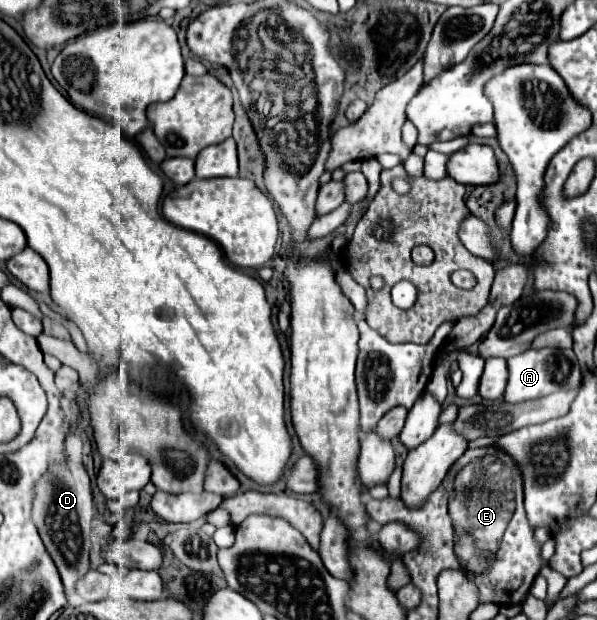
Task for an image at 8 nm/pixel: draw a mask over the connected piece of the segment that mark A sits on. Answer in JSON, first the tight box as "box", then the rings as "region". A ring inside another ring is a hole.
{"box":[503,348,581,404],"region":[[[541,348],[541,350],[521,352],[519,356],[507,360],[507,364],[509,364],[509,384],[503,400],[509,404],[541,398],[561,388],[573,388],[581,380],[579,360],[573,350],[565,350],[565,348]],[[549,358],[553,358],[553,366],[549,364]]]}

